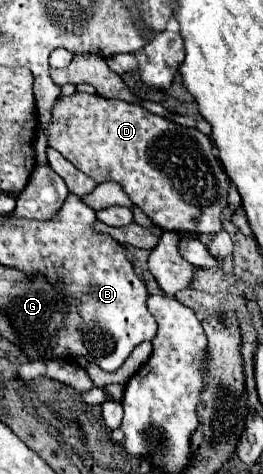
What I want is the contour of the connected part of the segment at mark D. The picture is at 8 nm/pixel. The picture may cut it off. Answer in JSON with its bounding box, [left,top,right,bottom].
[47,92,229,234]

